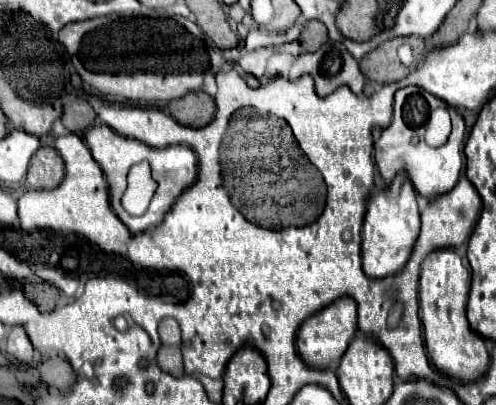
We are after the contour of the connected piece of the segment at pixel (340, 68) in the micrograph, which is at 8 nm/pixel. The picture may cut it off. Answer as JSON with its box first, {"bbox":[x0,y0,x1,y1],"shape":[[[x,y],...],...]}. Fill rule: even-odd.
{"bbox":[289,42,365,96],"shape":[[[327,42],[317,52],[299,54],[289,70],[289,80],[311,74],[315,80],[317,96],[329,96],[339,86],[349,86],[353,94],[361,94],[365,78],[357,60],[339,42]]]}

